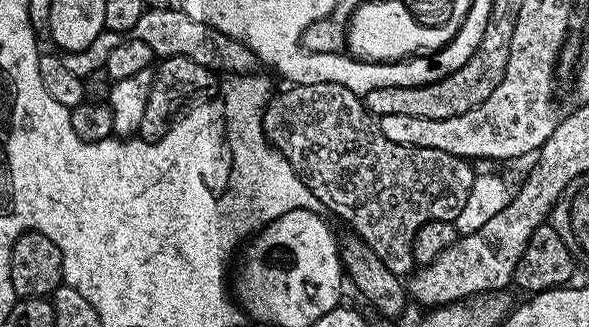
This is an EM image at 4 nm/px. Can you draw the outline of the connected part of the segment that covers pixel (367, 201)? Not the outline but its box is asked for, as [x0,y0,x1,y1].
[262,83,475,275]

